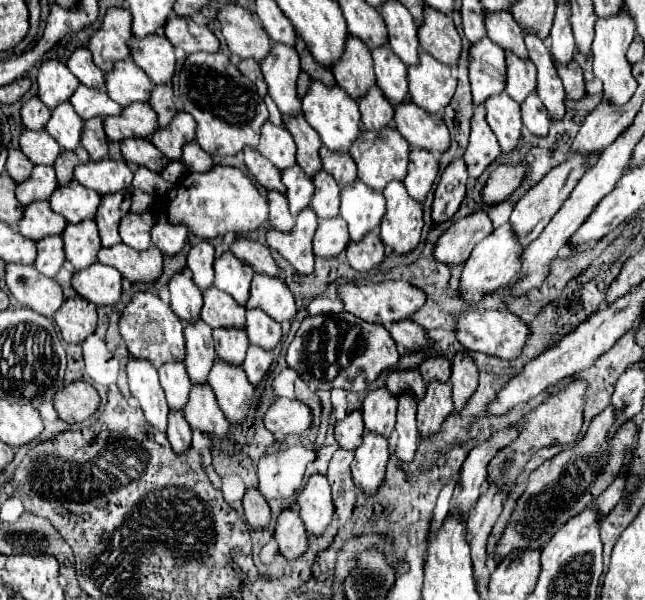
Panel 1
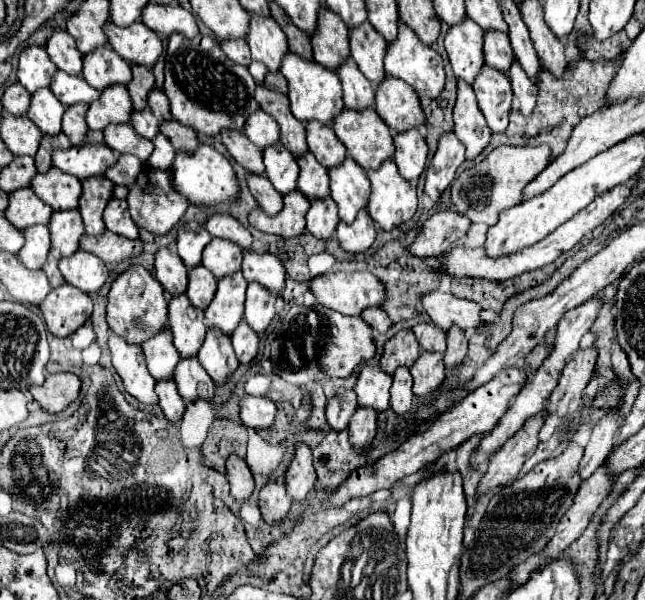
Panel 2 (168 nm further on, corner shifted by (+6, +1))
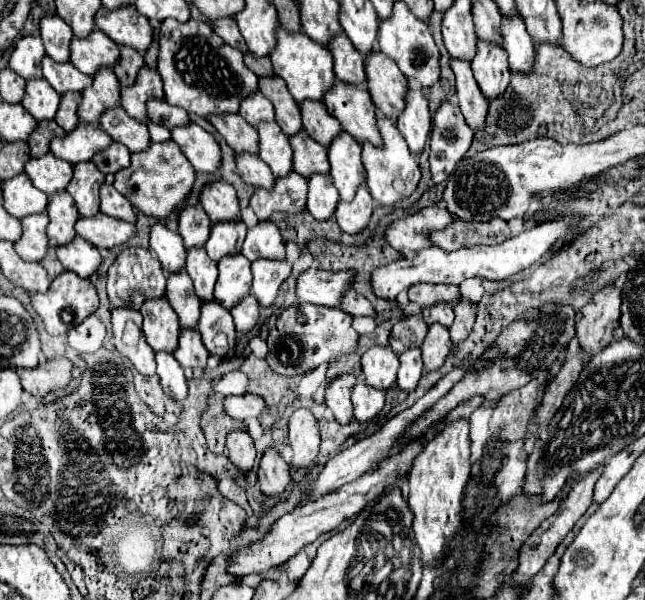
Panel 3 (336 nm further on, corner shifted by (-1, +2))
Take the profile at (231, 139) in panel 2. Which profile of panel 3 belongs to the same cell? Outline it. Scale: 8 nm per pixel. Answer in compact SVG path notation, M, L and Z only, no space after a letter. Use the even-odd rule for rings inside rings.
M222 114L222 118L208 118L234 152L258 154L258 134L240 114Z

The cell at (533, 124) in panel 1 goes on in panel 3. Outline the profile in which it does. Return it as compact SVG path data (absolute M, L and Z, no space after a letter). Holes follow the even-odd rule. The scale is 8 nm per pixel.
M520 14L502 16L502 46L508 52L510 68L518 72L528 72L534 58L534 40L530 38Z

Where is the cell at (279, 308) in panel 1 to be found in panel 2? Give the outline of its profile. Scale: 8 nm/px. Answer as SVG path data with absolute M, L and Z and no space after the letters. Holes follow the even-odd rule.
M243 253L243 277L247 283L259 283L267 287L275 297L281 297L285 289L285 267L271 253Z

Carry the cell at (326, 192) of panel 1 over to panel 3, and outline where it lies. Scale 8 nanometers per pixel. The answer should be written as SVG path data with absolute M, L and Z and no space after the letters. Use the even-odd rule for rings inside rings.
M304 130L300 134L294 134L290 138L290 146L294 152L294 172L310 178L312 174L328 174L330 164L326 156L326 148L322 148L318 142L314 142Z

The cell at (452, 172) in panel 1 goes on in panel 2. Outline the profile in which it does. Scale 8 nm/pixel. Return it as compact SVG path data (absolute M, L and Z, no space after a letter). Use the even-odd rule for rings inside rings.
M453 133L441 135L439 149L429 163L425 181L425 193L431 197L433 203L441 201L443 191L447 191L463 161L465 161L465 147L459 143L459 139Z

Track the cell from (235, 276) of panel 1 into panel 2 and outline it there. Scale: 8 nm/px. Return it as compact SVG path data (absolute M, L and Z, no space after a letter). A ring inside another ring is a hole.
M213 239L203 251L203 267L207 267L215 279L223 279L223 275L233 275L239 271L243 261L243 251L225 239Z

